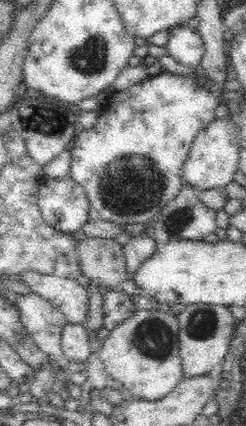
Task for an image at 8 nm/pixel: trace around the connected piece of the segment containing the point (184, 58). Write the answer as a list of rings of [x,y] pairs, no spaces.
[[[183,26],[173,29],[165,47],[167,54],[171,55],[179,65],[196,70],[201,67],[205,46],[198,30]]]

